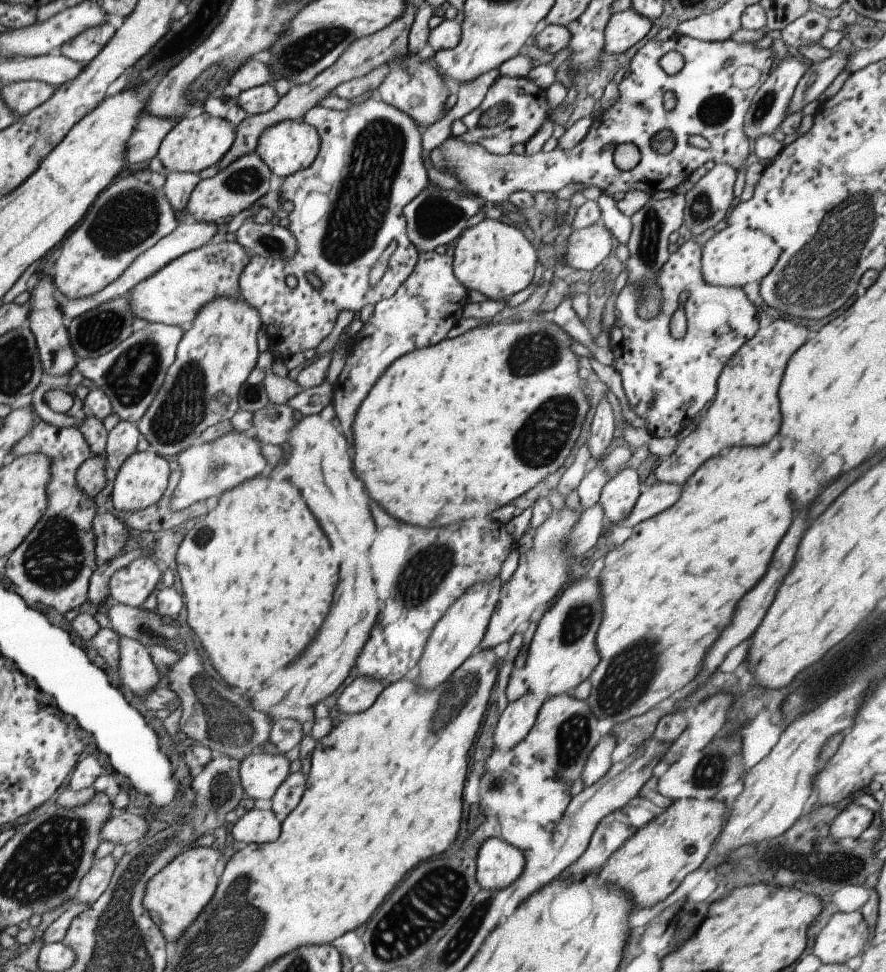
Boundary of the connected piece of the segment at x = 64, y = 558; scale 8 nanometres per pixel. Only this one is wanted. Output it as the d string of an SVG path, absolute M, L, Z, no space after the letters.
M36 418L32 427L16 443L13 443L12 450L8 452L8 459L25 454L39 454L50 460L50 475L48 484L45 487L46 509L43 511L43 516L37 520L35 526L29 531L29 534L21 541L21 544L2 559L5 562L5 572L3 574L13 584L9 588L21 596L27 606L42 611L45 608L53 608L55 612L59 612L64 616L65 612L81 606L86 601L88 580L96 567L94 563L96 559L94 556L94 532L91 523L100 509L100 498L91 498L89 495L82 493L75 478L79 465L91 452L78 427L56 427L43 423L41 419Z

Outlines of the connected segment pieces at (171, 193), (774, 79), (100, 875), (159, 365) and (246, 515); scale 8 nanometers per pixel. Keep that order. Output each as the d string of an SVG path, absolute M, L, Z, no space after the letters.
M168 171L161 187L173 211L186 215L186 204L195 185L200 181L197 173Z
M791 56L781 60L775 70L770 70L766 80L761 83L761 86L757 88L757 92L752 96L749 107L743 117L742 131L748 139L755 140L761 135L778 135L779 124L786 117L797 81L805 71L805 66Z
M106 855L97 859L85 876L79 881L76 895L72 898L72 903L93 904L98 896L107 888L111 880L116 863L111 855Z
M147 323L105 354L80 360L73 371L77 370L84 378L93 380L109 399L112 412L121 420L137 424L157 394L168 366L174 361L176 346L183 333L179 325Z
M274 469L271 475L259 474L240 482L229 490L223 491L218 496L214 508L199 517L199 520L185 533L174 554L177 576L180 578L181 592L183 592L183 598L185 598L186 622L191 634L193 636L193 632L195 632L195 636L199 638L201 646L207 650L209 660L211 660L213 668L219 672L219 676L225 682L229 682L231 686L241 688L239 690L241 694L247 688L251 688L259 682L265 682L273 674L275 668L291 662L307 646L307 642L313 638L315 630L319 628L319 624L323 622L323 618L329 610L329 604L331 604L331 598L333 598L331 592L333 592L335 582L337 582L337 560L331 558L331 550L329 550L329 542L327 542L325 534L321 532L313 514L303 504L299 492L287 480L281 480L279 474L281 473L277 473Z

